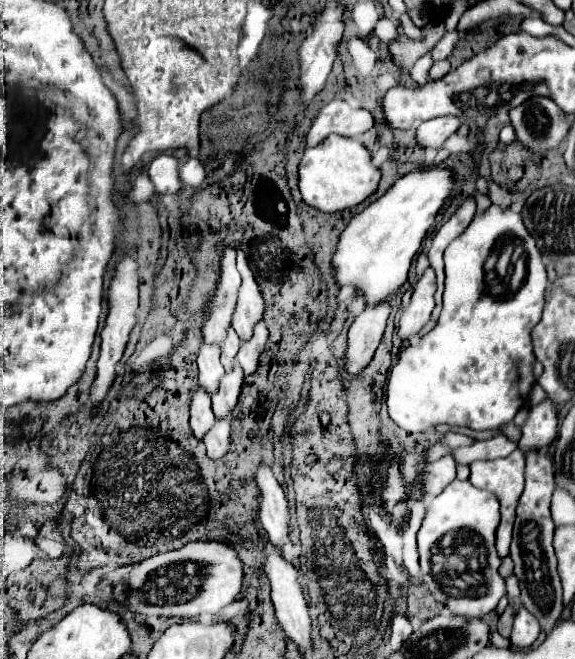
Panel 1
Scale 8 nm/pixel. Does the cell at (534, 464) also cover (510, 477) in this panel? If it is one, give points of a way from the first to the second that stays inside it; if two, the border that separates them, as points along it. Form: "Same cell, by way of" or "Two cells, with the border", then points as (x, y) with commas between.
Two cells, with the border (510, 554), (512, 532), (516, 521), (516, 510), (521, 495), (524, 491), (524, 468), (526, 454)

